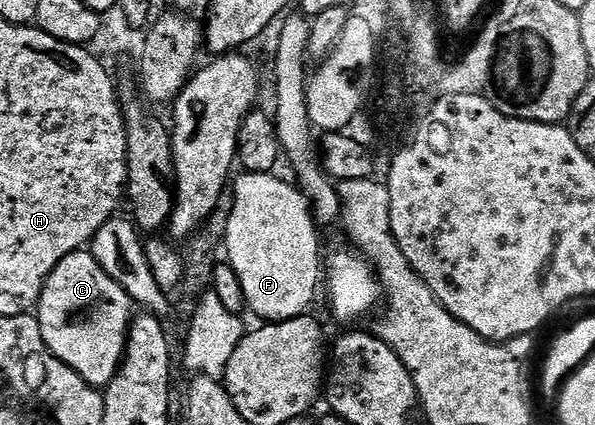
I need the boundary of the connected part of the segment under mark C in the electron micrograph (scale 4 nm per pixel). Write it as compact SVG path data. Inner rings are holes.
M89 250L73 251L68 257L64 257L52 269L47 277L46 284L42 287L42 295L36 304L38 324L44 333L44 341L48 349L61 363L67 363L86 383L102 389L112 381L117 373L118 366L122 364L122 356L126 354L126 334L130 332L130 320L132 318L132 300L130 294L100 265L95 261Z

